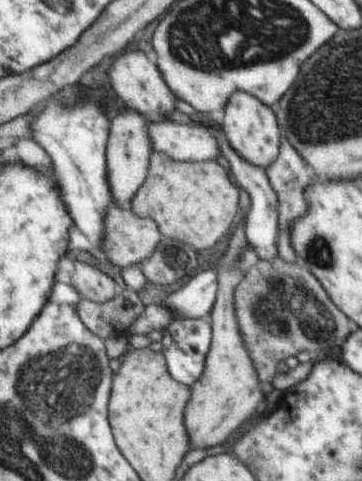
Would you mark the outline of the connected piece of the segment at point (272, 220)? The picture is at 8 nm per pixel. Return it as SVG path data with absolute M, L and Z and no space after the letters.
M207 127L209 133L218 141L220 151L229 161L229 173L234 182L249 193L251 206L246 215L244 223L244 234L250 247L261 260L270 262L278 256L278 235L279 235L279 214L278 214L278 195L270 186L266 171L259 168L258 165L250 164L244 157L241 157L233 147L230 146L229 140L219 131Z

